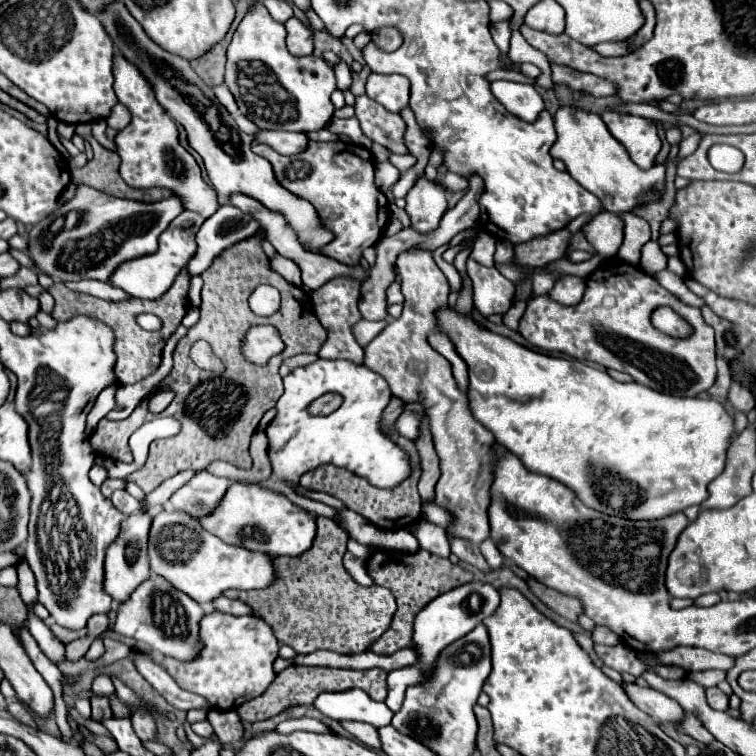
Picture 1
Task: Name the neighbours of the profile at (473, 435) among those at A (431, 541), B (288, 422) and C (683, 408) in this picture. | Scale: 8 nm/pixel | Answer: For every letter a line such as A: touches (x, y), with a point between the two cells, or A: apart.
A: touches (446, 533)
B: touches (380, 375)
C: touches (477, 421)

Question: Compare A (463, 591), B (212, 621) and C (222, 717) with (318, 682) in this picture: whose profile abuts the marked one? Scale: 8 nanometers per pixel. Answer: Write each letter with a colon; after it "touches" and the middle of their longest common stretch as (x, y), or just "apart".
A: touches (387, 686)
B: touches (257, 695)
C: touches (238, 715)

